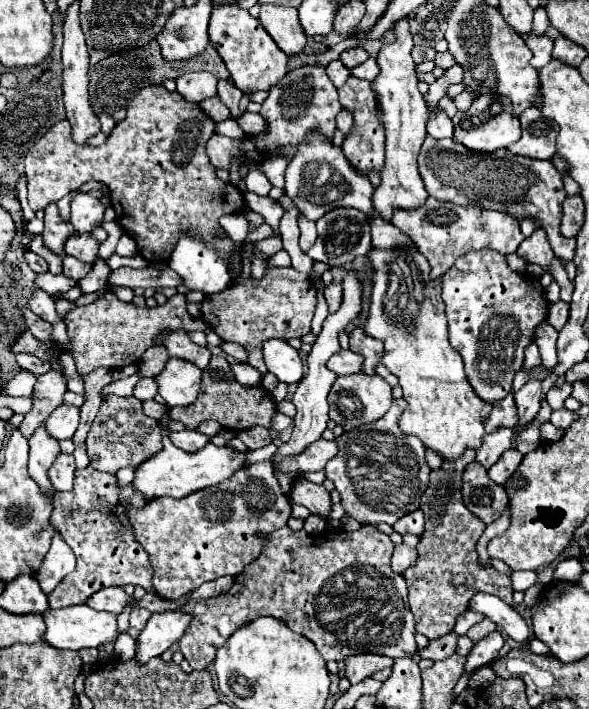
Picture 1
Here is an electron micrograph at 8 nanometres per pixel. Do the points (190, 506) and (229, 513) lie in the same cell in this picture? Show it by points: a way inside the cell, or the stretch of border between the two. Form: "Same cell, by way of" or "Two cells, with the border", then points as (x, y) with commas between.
Same cell, by way of (207, 497)

